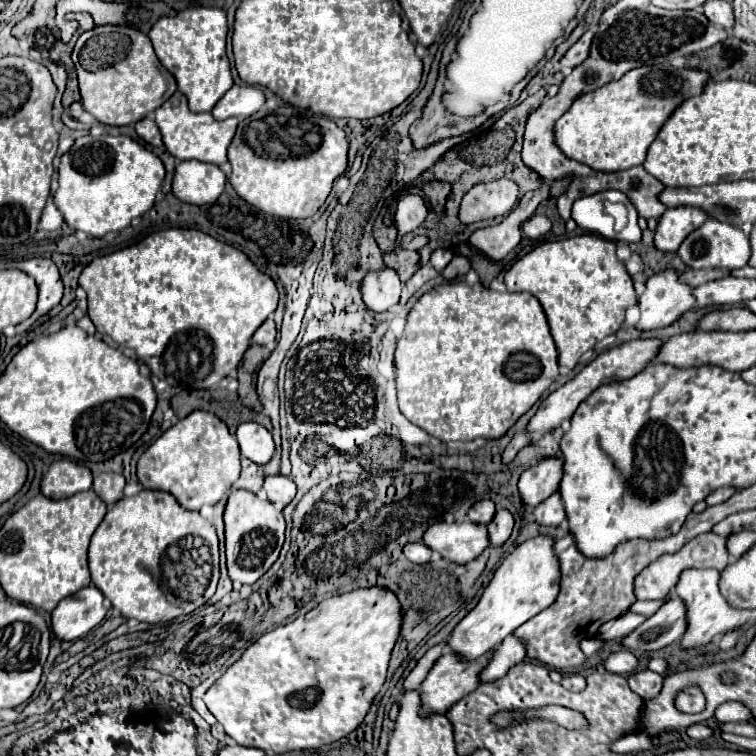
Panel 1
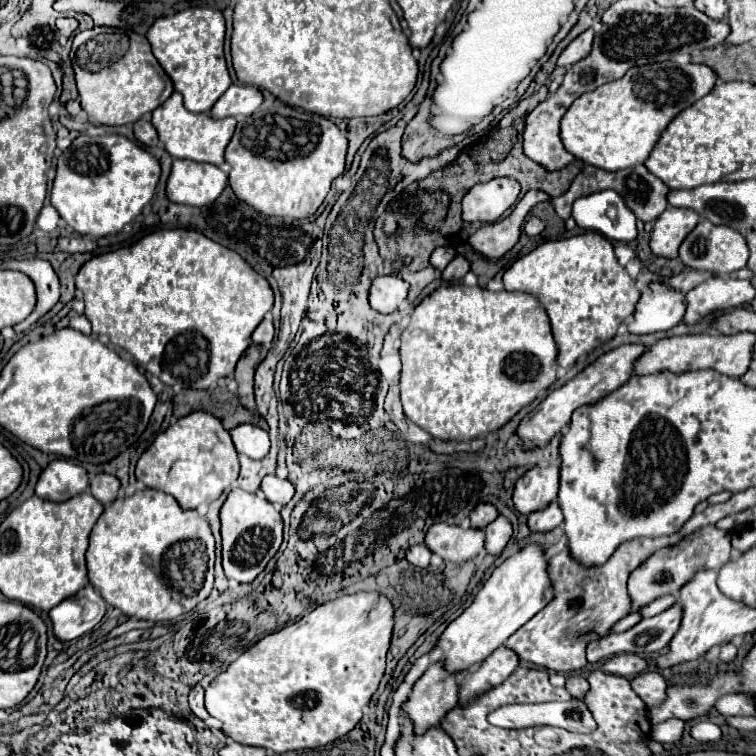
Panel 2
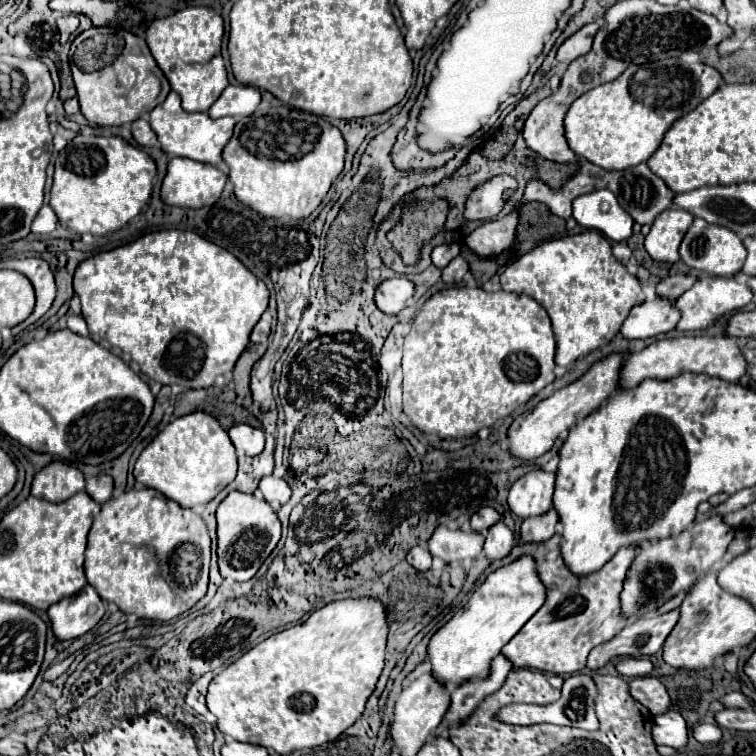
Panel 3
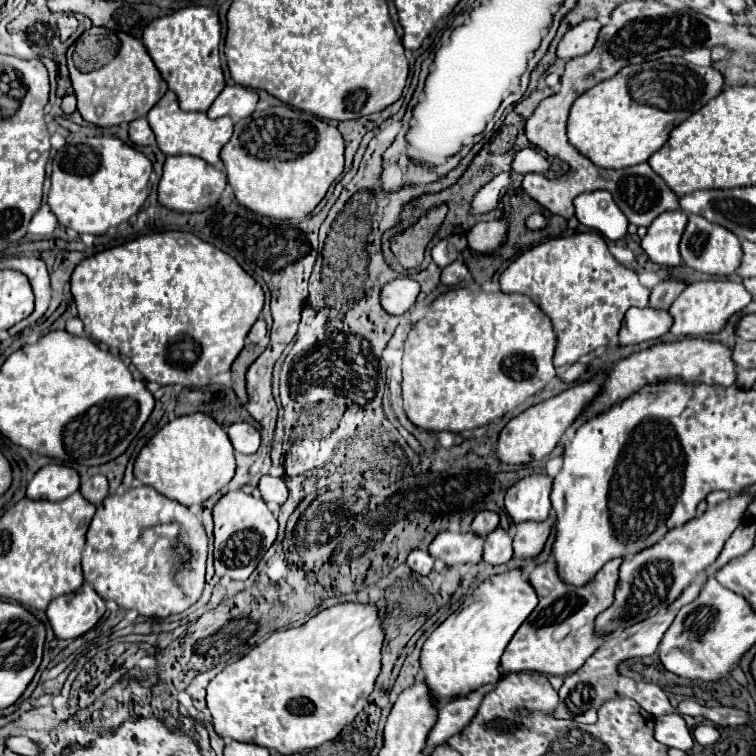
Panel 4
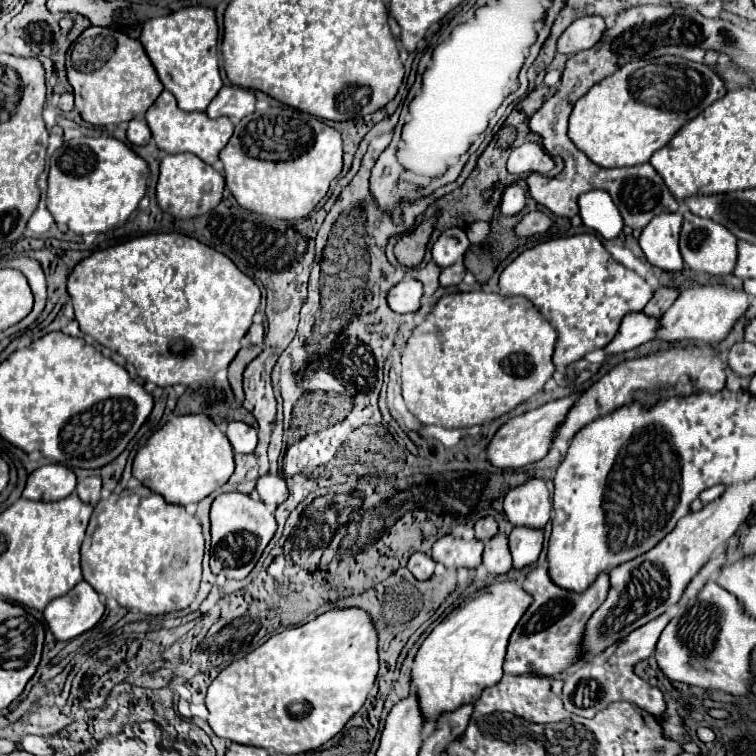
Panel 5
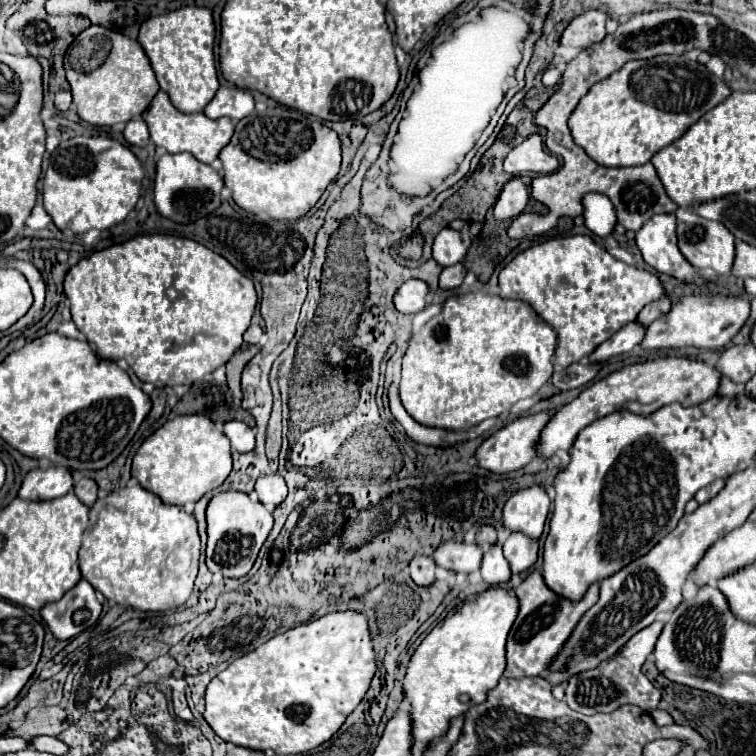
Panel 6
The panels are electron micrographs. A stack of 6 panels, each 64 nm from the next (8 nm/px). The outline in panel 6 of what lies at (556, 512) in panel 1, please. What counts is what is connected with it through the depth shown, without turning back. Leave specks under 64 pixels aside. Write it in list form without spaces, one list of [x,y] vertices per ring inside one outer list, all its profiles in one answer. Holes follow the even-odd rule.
[[[510,532],[510,536],[504,540],[504,556],[508,558],[514,574],[524,572],[538,558],[538,540],[532,540],[522,532]]]

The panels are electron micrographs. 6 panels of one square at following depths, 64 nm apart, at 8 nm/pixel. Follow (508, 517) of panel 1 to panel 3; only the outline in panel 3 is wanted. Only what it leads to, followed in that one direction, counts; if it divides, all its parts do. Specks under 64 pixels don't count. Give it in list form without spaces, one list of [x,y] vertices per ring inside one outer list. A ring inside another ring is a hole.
[[[498,520],[486,532],[484,554],[490,560],[496,560],[496,558],[504,558],[506,554],[510,554],[510,548],[512,548],[512,530],[502,520]]]

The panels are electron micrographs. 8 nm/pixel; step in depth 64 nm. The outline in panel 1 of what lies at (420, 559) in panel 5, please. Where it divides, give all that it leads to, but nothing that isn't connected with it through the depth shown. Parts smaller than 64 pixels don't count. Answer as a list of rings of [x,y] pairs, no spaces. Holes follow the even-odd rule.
[[[412,542],[404,546],[404,556],[414,564],[426,564],[430,560],[430,548],[424,542]]]

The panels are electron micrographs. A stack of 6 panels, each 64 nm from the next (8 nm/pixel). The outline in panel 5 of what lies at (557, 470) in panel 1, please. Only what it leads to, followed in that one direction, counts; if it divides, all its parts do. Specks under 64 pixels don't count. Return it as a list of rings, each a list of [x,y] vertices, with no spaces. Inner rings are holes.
[[[530,478],[528,482],[512,488],[504,498],[504,514],[512,526],[544,528],[550,520],[550,512],[552,500],[542,478]]]

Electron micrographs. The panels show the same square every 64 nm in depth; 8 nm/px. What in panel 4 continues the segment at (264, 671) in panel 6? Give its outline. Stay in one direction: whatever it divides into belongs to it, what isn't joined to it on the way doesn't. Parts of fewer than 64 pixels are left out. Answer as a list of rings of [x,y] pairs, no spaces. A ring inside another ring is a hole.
[[[344,602],[344,604],[336,604],[332,608],[320,610],[316,616],[312,616],[306,624],[284,630],[284,632],[274,632],[266,642],[262,642],[260,646],[252,648],[244,658],[240,658],[238,662],[226,666],[210,684],[208,684],[208,694],[206,694],[206,702],[208,702],[208,710],[212,712],[212,724],[214,730],[222,736],[222,738],[232,738],[236,742],[250,742],[250,744],[260,744],[266,746],[270,750],[276,750],[280,754],[294,754],[300,750],[308,750],[308,748],[316,748],[328,740],[334,740],[340,730],[344,726],[348,726],[350,722],[354,722],[354,718],[362,712],[366,698],[370,696],[374,682],[380,674],[380,660],[382,660],[382,644],[384,644],[384,630],[382,630],[382,620],[378,616],[378,608],[374,604],[358,604],[358,602]]]

